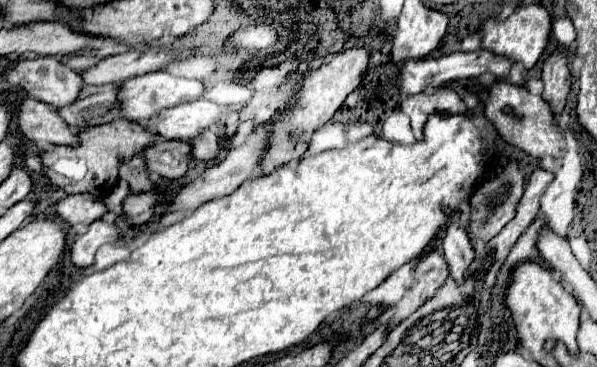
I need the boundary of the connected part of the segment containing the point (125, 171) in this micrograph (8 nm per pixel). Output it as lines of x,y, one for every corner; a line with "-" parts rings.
134,155
130,161
120,163
118,171
120,171
118,177
124,179
124,181
128,181
132,193
142,193
142,191
154,189
152,181
148,177
148,171
144,167
144,159
140,155

